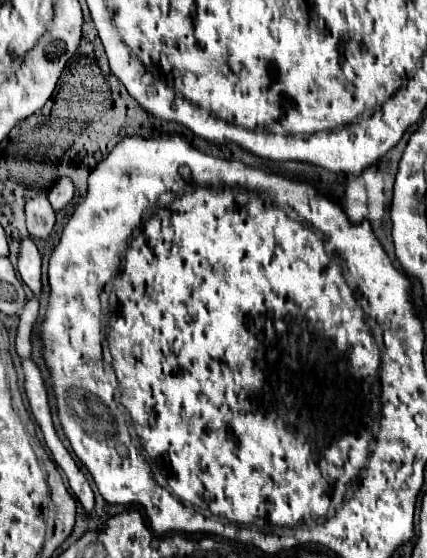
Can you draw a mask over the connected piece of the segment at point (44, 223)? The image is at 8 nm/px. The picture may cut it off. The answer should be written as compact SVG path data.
M46 194L34 196L26 202L26 224L32 238L38 238L38 240L48 238L54 228L54 220L56 220L56 214Z

